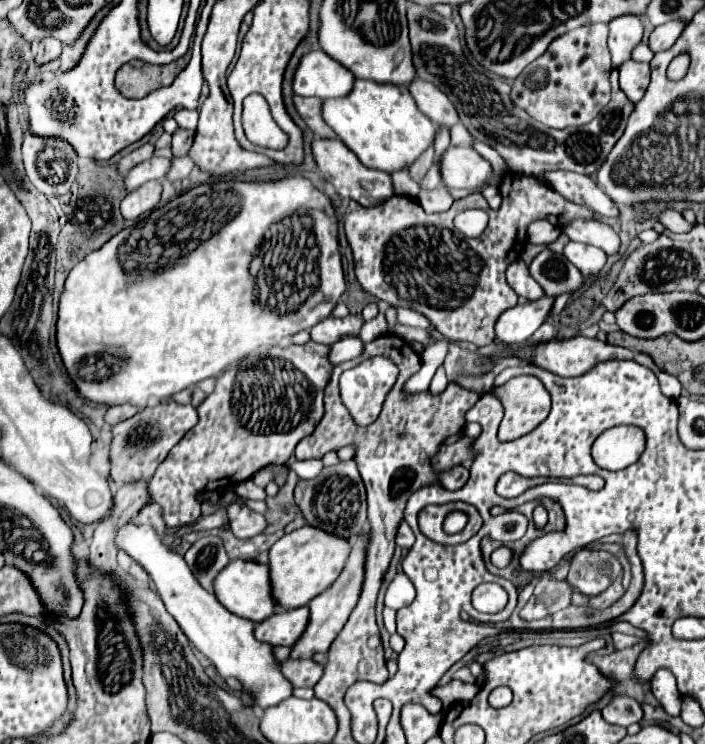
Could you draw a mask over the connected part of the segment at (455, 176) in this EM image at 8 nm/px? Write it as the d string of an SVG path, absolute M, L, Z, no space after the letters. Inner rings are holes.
M450 146L440 160L440 170L444 184L450 188L496 188L502 180L502 174L494 172L488 160L484 160L474 148L466 146Z

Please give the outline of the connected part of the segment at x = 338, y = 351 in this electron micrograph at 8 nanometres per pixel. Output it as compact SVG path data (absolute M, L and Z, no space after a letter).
M348 336L344 340L338 340L336 344L332 344L332 364L340 364L344 360L352 360L352 358L360 356L362 350L364 350L364 342L360 338Z

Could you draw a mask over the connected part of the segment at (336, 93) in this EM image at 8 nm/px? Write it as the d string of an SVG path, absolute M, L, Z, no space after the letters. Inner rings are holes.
M312 50L300 60L294 74L294 92L320 100L344 98L352 92L354 80L352 72L332 60L324 50Z

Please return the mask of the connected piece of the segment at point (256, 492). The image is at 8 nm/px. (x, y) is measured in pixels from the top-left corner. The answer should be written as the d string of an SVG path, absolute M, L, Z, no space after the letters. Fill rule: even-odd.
M251 479L238 483L235 487L235 493L252 500L265 500L266 498L265 489L256 486Z

